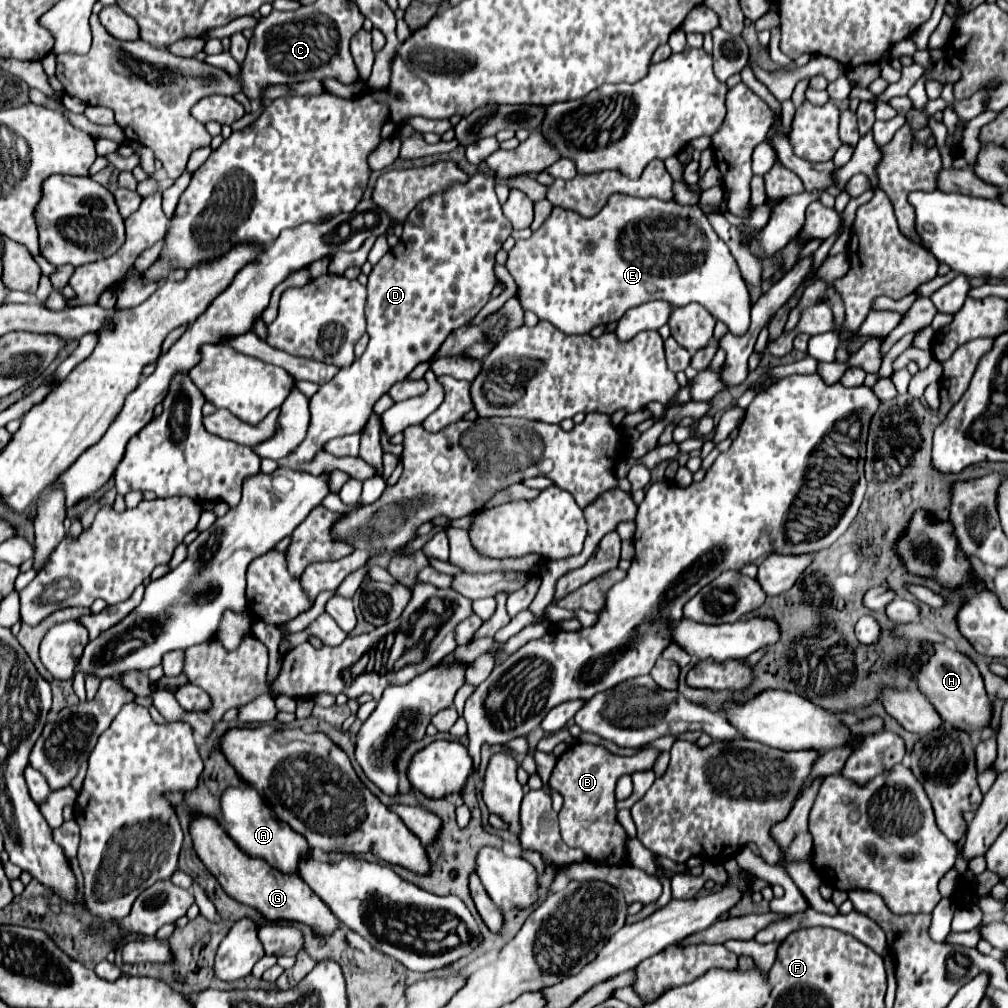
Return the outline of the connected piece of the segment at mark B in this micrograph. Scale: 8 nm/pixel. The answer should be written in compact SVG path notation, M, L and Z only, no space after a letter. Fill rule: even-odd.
M577 742L559 756L549 786L563 796L563 808L559 812L561 838L569 848L581 848L589 862L607 866L629 864L627 832L617 820L615 808L615 784L619 776L633 774L637 770L653 768L659 750L643 748L635 756L617 756L607 752L603 746Z

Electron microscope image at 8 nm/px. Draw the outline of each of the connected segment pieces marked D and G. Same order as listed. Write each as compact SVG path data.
M481 162L479 172L467 184L451 184L445 192L413 208L403 224L401 242L369 274L367 350L351 366L341 368L327 384L319 386L309 400L311 426L305 440L291 452L299 464L311 462L329 440L361 432L375 402L419 362L429 360L453 330L473 320L487 304L495 284L495 252L513 232L493 188L493 172Z
M197 816L191 824L191 836L197 856L207 866L207 870L217 878L221 888L237 902L261 912L265 920L301 922L313 928L317 936L333 936L337 930L343 928L343 924L337 920L337 916L333 916L329 906L299 876L285 876L269 868L269 864L265 864L263 860L245 856L245 852L237 848L237 844L219 826L217 820L211 820L207 816Z

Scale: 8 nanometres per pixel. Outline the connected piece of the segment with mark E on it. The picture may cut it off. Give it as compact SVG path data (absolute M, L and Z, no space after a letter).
M611 194L609 202L603 206L603 210L599 214L595 214L593 218L583 218L577 212L571 212L571 210L565 210L565 208L553 208L551 216L545 220L545 224L537 232L533 232L533 236L529 240L517 240L517 244L509 252L505 268L509 270L509 274L513 276L513 280L517 284L517 296L519 296L523 308L533 312L533 314L537 314L541 320L547 320L547 322L555 324L565 334L587 334L587 332L591 332L593 326L611 324L611 322L619 320L625 314L625 310L633 308L633 306L639 306L643 302L649 302L649 300L667 300L673 306L685 306L689 302L697 302L697 304L705 306L711 312L711 316L715 316L717 320L725 322L729 326L729 332L735 334L735 336L743 336L751 326L749 312L751 312L753 304L751 304L751 296L749 296L747 284L741 278L737 260L733 258L733 254L727 248L727 244L711 228L705 212L695 204L693 206L683 206L683 204L677 204L675 200L633 198L633 196L625 196L625 194Z

